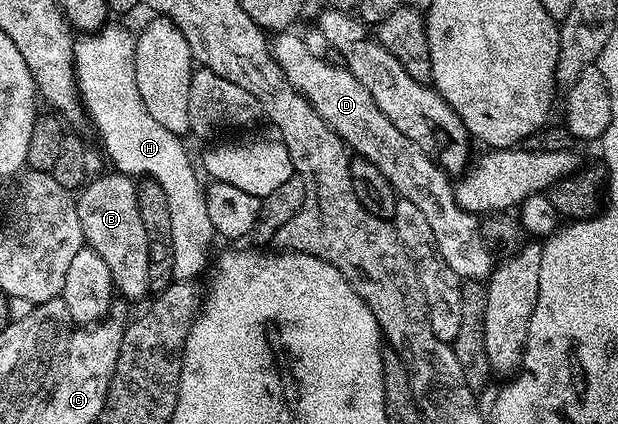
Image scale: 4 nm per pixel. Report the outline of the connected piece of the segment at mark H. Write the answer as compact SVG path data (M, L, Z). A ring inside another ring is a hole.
M109 23L109 24L105 25L104 28L98 30L97 33L93 33L91 35L81 36L79 38L79 40L77 40L75 42L75 47L76 47L76 83L77 83L77 85L80 86L80 99L81 99L83 108L86 110L86 113L87 113L87 109L88 109L88 117L90 120L92 120L92 125L94 128L96 128L97 135L100 136L100 145L102 148L104 148L105 155L108 156L110 160L112 160L111 168L113 170L115 170L115 172L117 172L117 173L126 173L126 174L128 174L129 177L131 177L133 179L147 179L147 180L153 181L154 183L158 183L158 187L162 187L162 191L166 191L166 203L170 207L170 243L172 244L172 250L174 251L174 267L172 268L172 279L173 279L173 281L195 282L197 280L196 276L198 276L199 273L202 272L203 269L207 267L207 265L209 268L210 257L209 257L209 261L208 261L208 252L210 252L212 249L212 241L214 242L214 234L212 231L212 224L210 223L210 215L206 211L206 199L204 198L205 186L203 184L200 185L201 174L198 172L198 169L197 169L198 174L196 174L196 169L194 166L192 166L191 159L188 158L188 149L186 146L183 145L182 142L180 142L180 141L183 141L181 134L171 133L170 131L166 131L166 127L162 127L162 123L157 123L157 121L155 121L155 119L154 119L154 115L150 115L150 111L146 111L146 103L142 103L142 95L140 95L138 93L138 83L136 82L136 68L134 67L134 59L136 58L136 38L137 38L137 34L135 32L131 33L131 31L128 30L126 26L115 25L115 23Z

